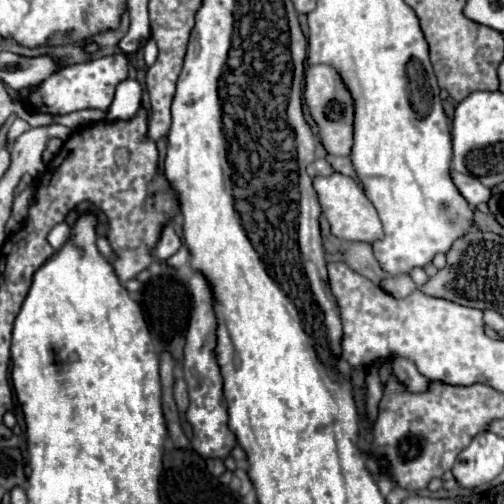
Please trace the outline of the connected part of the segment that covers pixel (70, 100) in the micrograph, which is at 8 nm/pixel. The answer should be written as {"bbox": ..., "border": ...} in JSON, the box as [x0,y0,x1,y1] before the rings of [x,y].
{"bbox":[30,54,128,114],"border":[[[112,54],[104,58],[96,58],[90,62],[82,64],[72,64],[66,66],[58,72],[54,72],[50,78],[46,78],[34,94],[30,94],[30,104],[48,114],[70,114],[76,110],[88,110],[88,108],[98,108],[98,110],[108,110],[114,98],[114,90],[118,82],[128,78],[128,60],[126,54]]]}

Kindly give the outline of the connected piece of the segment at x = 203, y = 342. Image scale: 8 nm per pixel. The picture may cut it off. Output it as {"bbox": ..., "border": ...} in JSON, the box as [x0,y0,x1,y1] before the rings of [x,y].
{"bbox":[184,272,236,460],"border":[[[196,272],[190,278],[190,286],[194,296],[194,314],[190,318],[186,346],[184,346],[184,380],[190,392],[190,408],[186,412],[186,418],[194,428],[192,448],[204,458],[224,460],[230,454],[232,446],[236,444],[236,438],[228,430],[228,412],[222,406],[222,376],[214,358],[216,318],[212,312],[212,290],[208,288],[208,282]]]}

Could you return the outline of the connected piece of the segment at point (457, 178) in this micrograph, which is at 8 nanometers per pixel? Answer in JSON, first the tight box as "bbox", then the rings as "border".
{"bbox":[450,172,490,206],"border":[[[450,172],[454,186],[458,188],[458,192],[468,200],[470,206],[478,206],[480,202],[486,202],[490,196],[490,190],[486,186],[480,184],[480,180],[472,178],[472,176],[464,176],[460,172]]]}

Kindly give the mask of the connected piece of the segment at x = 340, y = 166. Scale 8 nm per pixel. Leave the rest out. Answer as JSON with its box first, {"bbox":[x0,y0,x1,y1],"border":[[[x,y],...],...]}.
{"bbox":[326,154,362,186],"border":[[[326,154],[326,160],[334,166],[334,170],[336,170],[336,172],[340,172],[340,174],[346,174],[346,176],[354,178],[354,180],[362,186],[362,182],[358,180],[356,170],[354,170],[354,166],[352,166],[352,160],[350,160],[350,158],[338,158],[338,156],[330,156],[330,154]]]}

